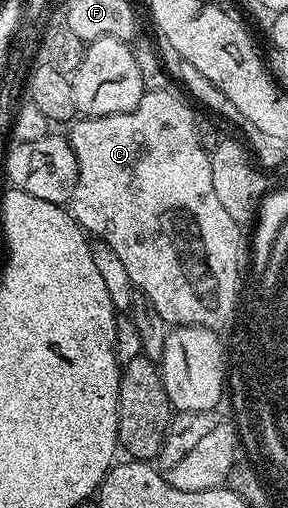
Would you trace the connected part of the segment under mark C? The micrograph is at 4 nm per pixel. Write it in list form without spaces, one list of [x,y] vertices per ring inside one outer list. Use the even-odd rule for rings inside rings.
[[[146,89],[145,95],[135,104],[131,112],[123,112],[119,116],[99,116],[98,118],[78,117],[68,127],[67,137],[79,164],[79,176],[75,184],[75,192],[69,197],[68,209],[73,219],[80,224],[86,235],[106,242],[119,256],[123,268],[127,268],[127,276],[131,276],[134,287],[142,294],[152,306],[154,314],[162,318],[170,327],[175,326],[205,326],[208,323],[222,323],[233,311],[234,291],[237,285],[239,266],[247,262],[247,238],[243,235],[243,227],[231,220],[230,214],[223,208],[219,196],[215,196],[215,183],[211,181],[211,160],[209,153],[200,144],[197,126],[198,116],[193,115],[194,107],[184,97],[172,94],[169,90]]]

